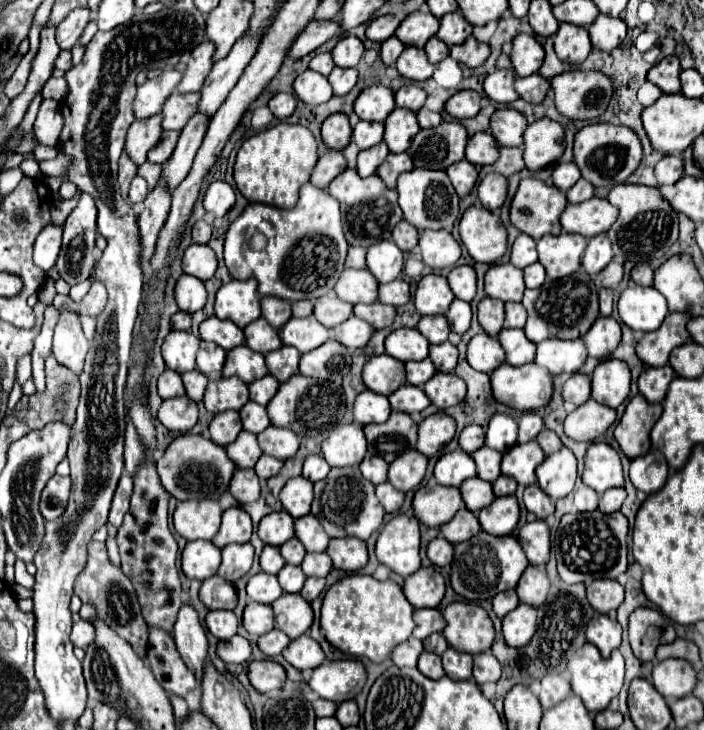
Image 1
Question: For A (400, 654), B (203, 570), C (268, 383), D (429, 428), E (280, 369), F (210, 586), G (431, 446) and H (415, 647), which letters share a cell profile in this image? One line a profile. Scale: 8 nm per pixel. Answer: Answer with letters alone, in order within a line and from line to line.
A H
B
C
D G
E
F

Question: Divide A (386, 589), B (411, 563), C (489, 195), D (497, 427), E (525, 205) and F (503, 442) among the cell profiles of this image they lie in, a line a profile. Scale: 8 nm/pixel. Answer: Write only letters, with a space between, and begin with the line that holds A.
A
B
C
D F
E

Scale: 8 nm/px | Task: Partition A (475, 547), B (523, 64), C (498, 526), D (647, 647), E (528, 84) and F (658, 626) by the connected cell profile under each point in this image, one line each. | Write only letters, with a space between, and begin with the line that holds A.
A
B
C
D F
E

